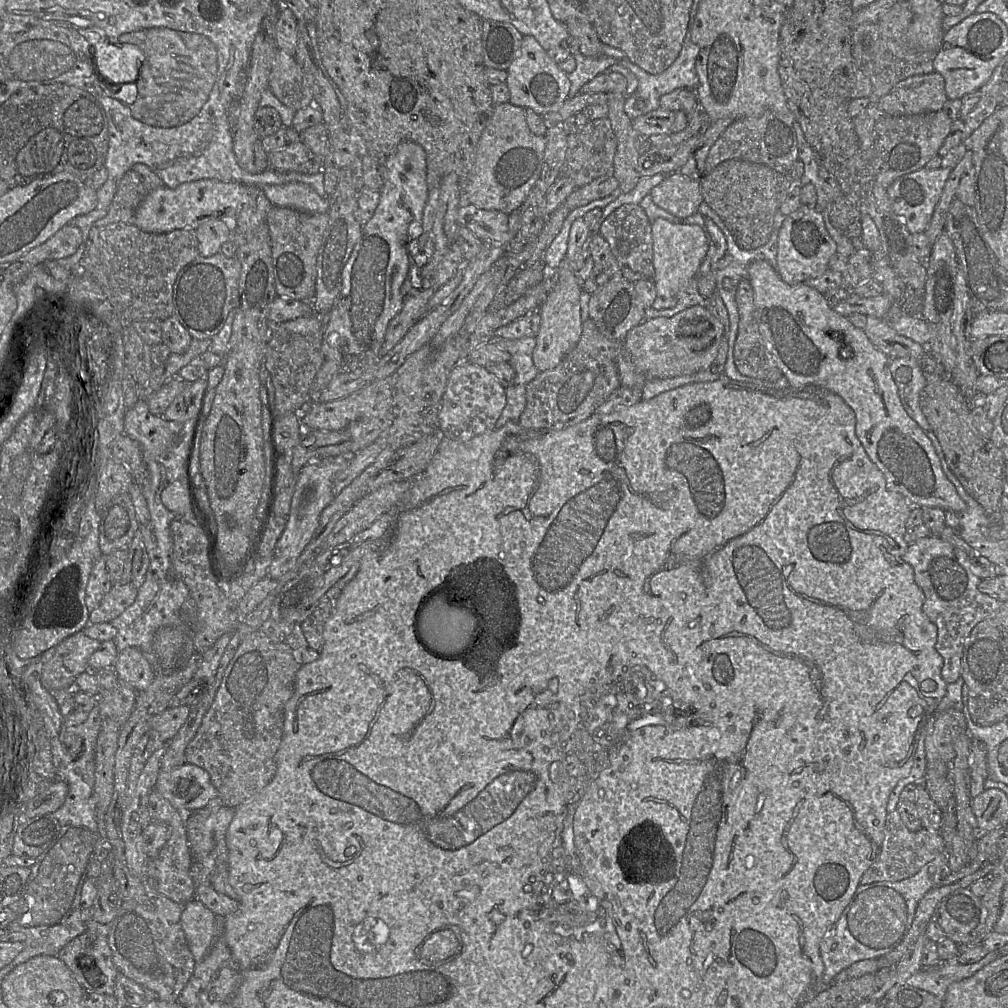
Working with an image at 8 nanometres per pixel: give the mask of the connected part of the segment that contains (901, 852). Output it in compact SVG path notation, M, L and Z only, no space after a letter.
M895 809L886 816L884 838L879 856L864 872L860 884L866 885L880 881L897 882L910 878L944 850L945 842L939 832L930 832L925 828L916 832L908 830Z

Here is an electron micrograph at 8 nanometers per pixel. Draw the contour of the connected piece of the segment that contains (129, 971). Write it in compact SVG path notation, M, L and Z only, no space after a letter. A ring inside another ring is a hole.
M148 892L147 897L149 900L122 901L108 934L113 963L119 973L155 991L158 1000L174 1002L188 983L196 965L181 924L183 906L158 892Z

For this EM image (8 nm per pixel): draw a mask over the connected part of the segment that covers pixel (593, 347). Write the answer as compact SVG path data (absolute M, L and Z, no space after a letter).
M589 318L576 346L553 369L539 372L526 387L526 408L519 424L529 429L561 430L587 419L621 386L617 357L623 341L602 335Z

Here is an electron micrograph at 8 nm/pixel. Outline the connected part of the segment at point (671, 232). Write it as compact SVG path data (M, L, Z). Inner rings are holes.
M664 218L651 222L653 236L653 265L657 296L674 298L688 285L698 273L707 255L709 242L703 227L697 224L673 223Z

